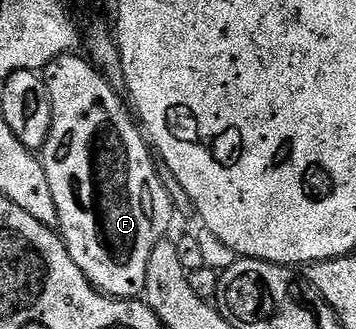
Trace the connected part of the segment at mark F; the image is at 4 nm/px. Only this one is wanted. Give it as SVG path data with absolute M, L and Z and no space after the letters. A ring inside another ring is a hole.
M74 52L64 53L57 60L50 61L45 70L45 80L49 87L49 99L53 103L53 123L49 131L49 139L41 150L41 160L45 167L45 175L49 178L49 187L53 190L53 201L57 203L57 211L59 212L57 229L63 238L63 242L67 245L67 250L73 259L73 263L77 263L77 267L81 267L81 271L85 271L85 275L97 289L100 289L102 293L109 294L111 297L133 297L139 299L145 293L149 259L152 258L155 248L170 234L167 232L171 229L171 220L177 216L175 202L172 201L169 191L159 174L156 154L153 152L140 122L133 116L128 102L121 96L120 90L114 89L107 82L107 78L91 64L86 56L75 56Z

